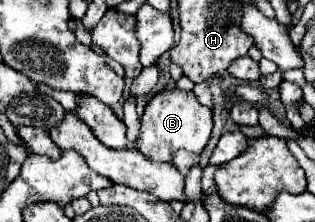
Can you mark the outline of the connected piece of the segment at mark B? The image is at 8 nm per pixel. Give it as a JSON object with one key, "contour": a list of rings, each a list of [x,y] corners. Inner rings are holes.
{"contour":[[[174,88],[172,92],[158,92],[142,114],[142,130],[136,140],[138,150],[152,162],[172,162],[178,150],[200,154],[210,140],[212,132],[212,110],[202,106],[192,92]]]}

